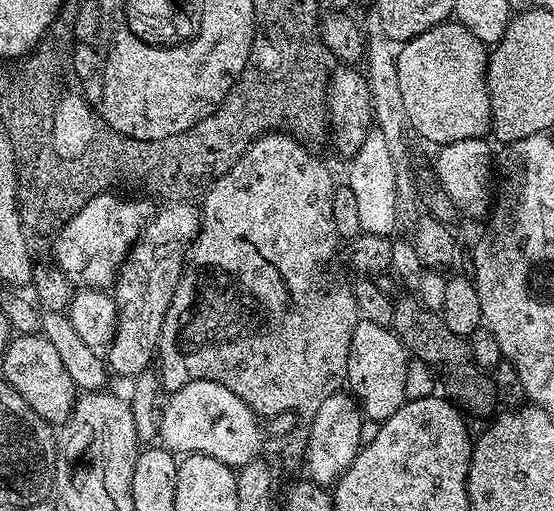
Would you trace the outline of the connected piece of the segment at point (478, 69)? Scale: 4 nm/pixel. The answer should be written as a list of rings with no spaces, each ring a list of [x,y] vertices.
[[[456,20],[427,28],[396,51],[399,91],[403,107],[419,139],[437,142],[438,147],[455,140],[485,138],[490,133],[491,100],[485,73],[490,51]]]

